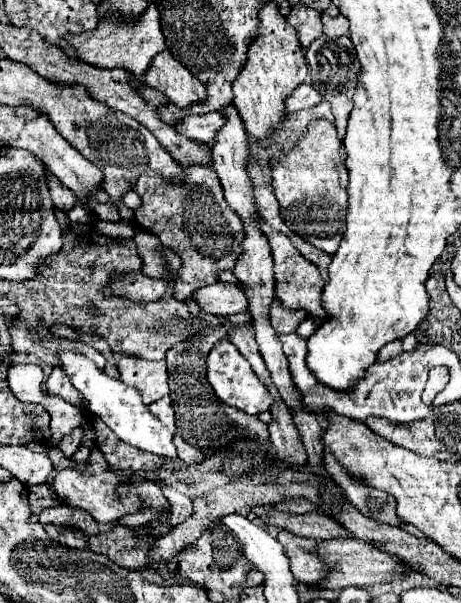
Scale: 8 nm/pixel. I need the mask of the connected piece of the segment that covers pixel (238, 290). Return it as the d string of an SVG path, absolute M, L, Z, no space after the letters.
M215 282L211 286L205 286L195 292L195 298L205 312L215 316L239 314L249 306L245 286L231 282Z

